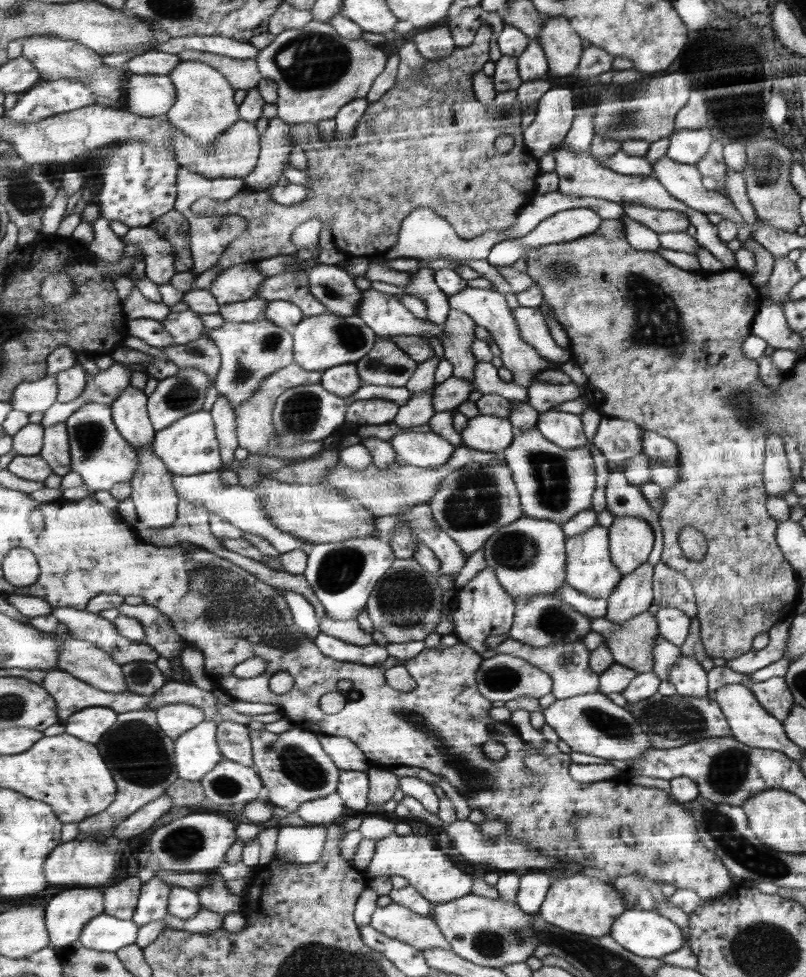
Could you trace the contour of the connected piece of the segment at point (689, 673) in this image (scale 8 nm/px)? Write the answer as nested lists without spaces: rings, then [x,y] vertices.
[[[682,655],[669,670],[667,678],[680,696],[706,698],[710,696],[707,687],[707,666],[696,659]]]

